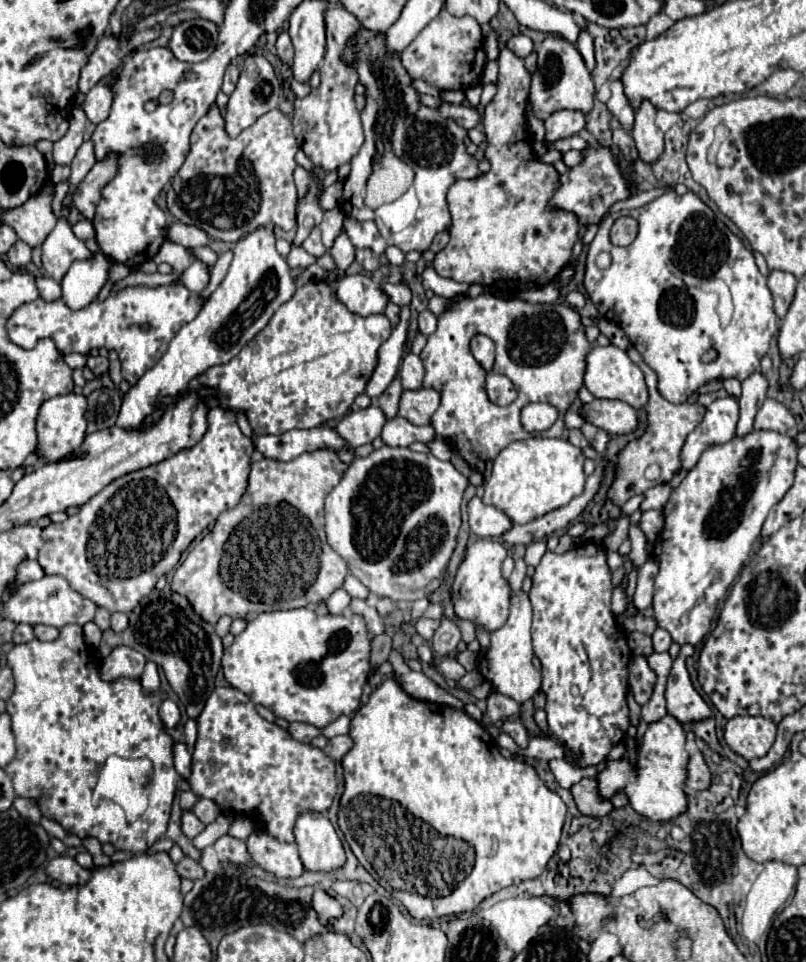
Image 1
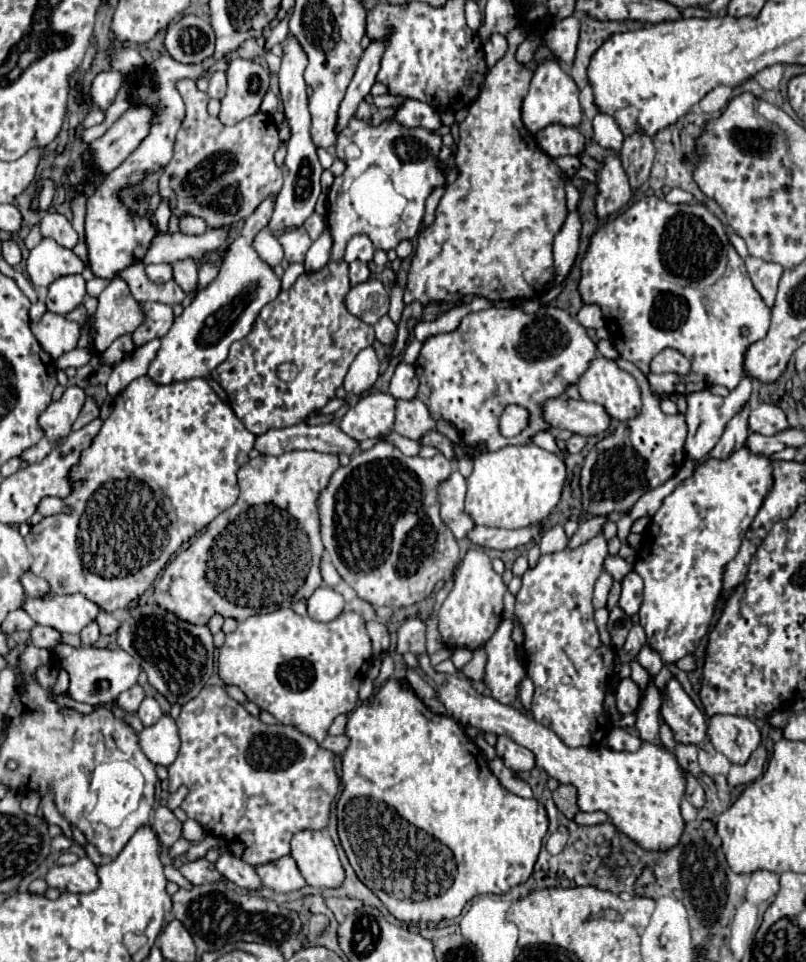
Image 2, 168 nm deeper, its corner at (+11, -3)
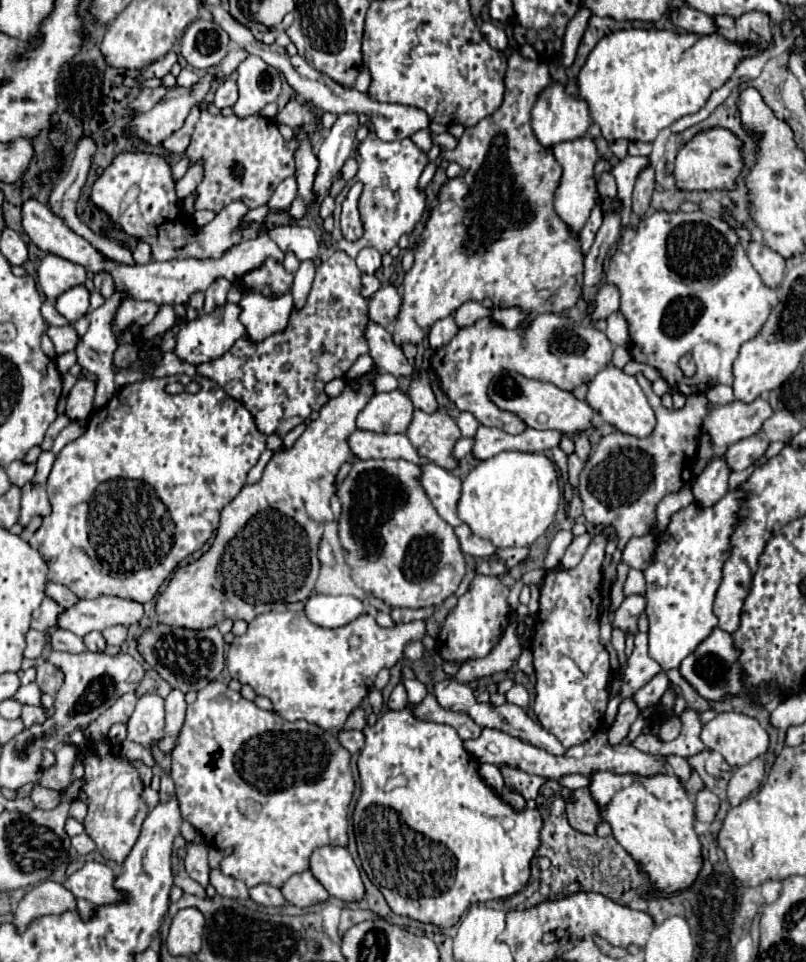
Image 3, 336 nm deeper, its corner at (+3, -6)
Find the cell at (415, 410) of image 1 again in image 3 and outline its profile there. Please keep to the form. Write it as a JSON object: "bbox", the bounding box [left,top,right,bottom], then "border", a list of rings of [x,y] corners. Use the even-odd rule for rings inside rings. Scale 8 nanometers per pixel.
{"bbox":[406,410,460,470],"border":[[[414,410],[406,436],[420,456],[430,458],[434,464],[446,470],[458,466],[458,462],[452,458],[452,446],[460,438],[460,430],[444,410],[436,410],[432,414]]]}

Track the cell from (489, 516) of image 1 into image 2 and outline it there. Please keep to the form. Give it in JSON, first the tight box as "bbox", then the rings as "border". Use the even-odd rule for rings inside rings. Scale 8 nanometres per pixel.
{"bbox":[438,471,474,539],"border":[[[454,471],[448,479],[438,485],[438,503],[440,503],[440,517],[450,527],[456,539],[464,539],[468,527],[474,527],[472,519],[464,515],[462,503],[466,497],[466,479]]]}

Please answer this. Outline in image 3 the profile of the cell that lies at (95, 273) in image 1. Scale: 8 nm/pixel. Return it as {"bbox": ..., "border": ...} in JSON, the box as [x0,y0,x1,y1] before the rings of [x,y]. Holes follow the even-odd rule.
{"bbox":[56,284,90,322],"border":[[[82,284],[66,290],[62,296],[58,296],[56,310],[70,322],[76,322],[90,310],[90,292]]]}

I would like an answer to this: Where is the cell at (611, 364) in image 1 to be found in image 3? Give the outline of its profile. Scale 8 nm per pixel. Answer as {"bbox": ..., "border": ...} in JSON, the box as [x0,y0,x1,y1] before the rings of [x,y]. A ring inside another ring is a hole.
{"bbox":[588,364,656,438],"border":[[[608,364],[602,372],[598,372],[594,376],[594,380],[588,384],[588,404],[592,408],[596,408],[600,412],[600,416],[612,424],[616,430],[624,432],[624,434],[632,434],[638,438],[646,438],[650,436],[650,432],[656,426],[656,418],[654,418],[654,410],[650,408],[642,388],[638,386],[634,376],[628,376],[624,370]]]}

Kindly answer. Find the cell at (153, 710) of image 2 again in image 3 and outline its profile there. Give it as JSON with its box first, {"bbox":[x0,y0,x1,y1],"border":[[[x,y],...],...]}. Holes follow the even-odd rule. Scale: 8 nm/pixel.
{"bbox":[128,694,164,750],"border":[[[146,694],[138,700],[132,718],[128,720],[128,740],[134,740],[150,750],[164,734],[164,700],[158,694]]]}

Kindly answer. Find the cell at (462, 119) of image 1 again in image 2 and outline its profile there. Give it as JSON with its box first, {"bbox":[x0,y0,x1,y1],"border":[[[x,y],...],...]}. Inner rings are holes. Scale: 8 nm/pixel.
{"bbox":[394,99,442,129],"border":[[[404,99],[394,115],[402,127],[424,127],[424,129],[438,129],[442,125],[440,115],[428,107],[428,103],[420,103],[414,99]]]}

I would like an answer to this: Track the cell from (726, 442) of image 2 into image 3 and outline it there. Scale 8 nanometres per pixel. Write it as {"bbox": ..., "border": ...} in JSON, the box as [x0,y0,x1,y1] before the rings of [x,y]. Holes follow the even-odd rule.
{"bbox":[692,454,730,506],"border":[[[716,454],[702,474],[696,478],[692,492],[696,498],[698,506],[712,506],[716,504],[726,492],[728,492],[728,476],[730,476],[730,466],[724,458],[724,454]]]}

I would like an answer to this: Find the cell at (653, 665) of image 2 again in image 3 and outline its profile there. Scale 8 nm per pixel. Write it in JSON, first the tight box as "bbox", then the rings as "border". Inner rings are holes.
{"bbox":[634,672,670,710],"border":[[[658,672],[658,674],[656,674],[644,688],[640,688],[640,690],[636,692],[634,700],[636,700],[638,708],[644,710],[646,706],[656,704],[656,702],[662,698],[662,694],[668,690],[668,686],[670,686],[668,676],[666,676],[664,672]]]}

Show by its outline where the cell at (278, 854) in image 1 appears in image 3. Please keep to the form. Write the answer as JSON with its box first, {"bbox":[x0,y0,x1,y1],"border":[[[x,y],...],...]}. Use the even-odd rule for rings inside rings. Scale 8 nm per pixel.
{"bbox":[280,870,328,908],"border":[[[304,870],[300,874],[292,874],[292,878],[288,878],[288,882],[284,882],[284,886],[280,890],[282,890],[288,904],[294,904],[300,908],[310,906],[314,902],[324,902],[328,898],[328,892],[312,876],[310,870]]]}

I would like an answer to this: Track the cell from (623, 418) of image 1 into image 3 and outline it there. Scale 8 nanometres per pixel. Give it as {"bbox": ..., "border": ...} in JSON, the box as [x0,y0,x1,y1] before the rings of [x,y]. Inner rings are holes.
{"bbox":[488,372,600,436],"border":[[[500,372],[492,380],[492,384],[488,388],[488,396],[502,410],[516,412],[522,420],[526,420],[526,424],[530,428],[536,428],[536,430],[548,430],[548,428],[550,430],[560,430],[566,436],[572,436],[576,432],[592,430],[594,428],[594,418],[600,414],[588,402],[582,402],[582,400],[574,398],[572,392],[560,390],[554,384],[528,380],[528,378],[524,378],[522,374],[516,374],[516,372]]]}

